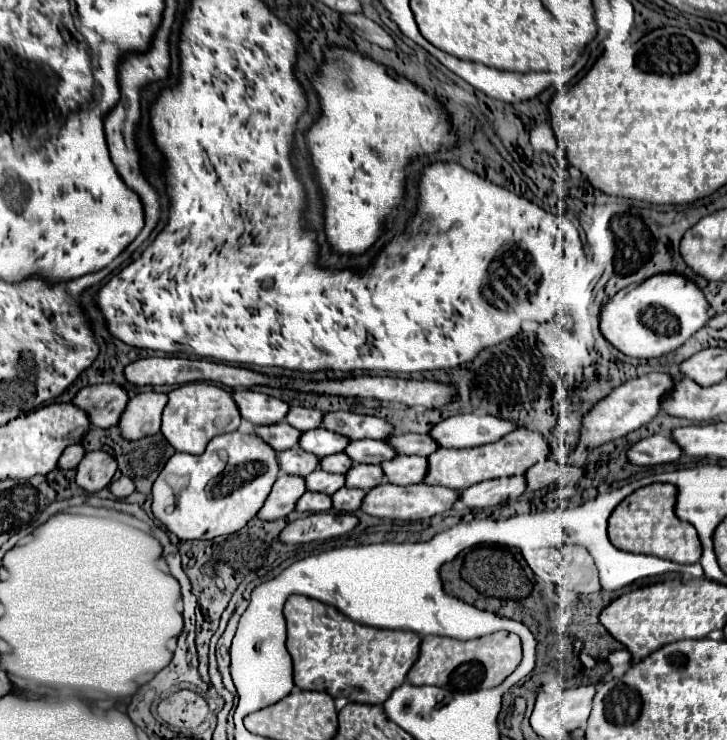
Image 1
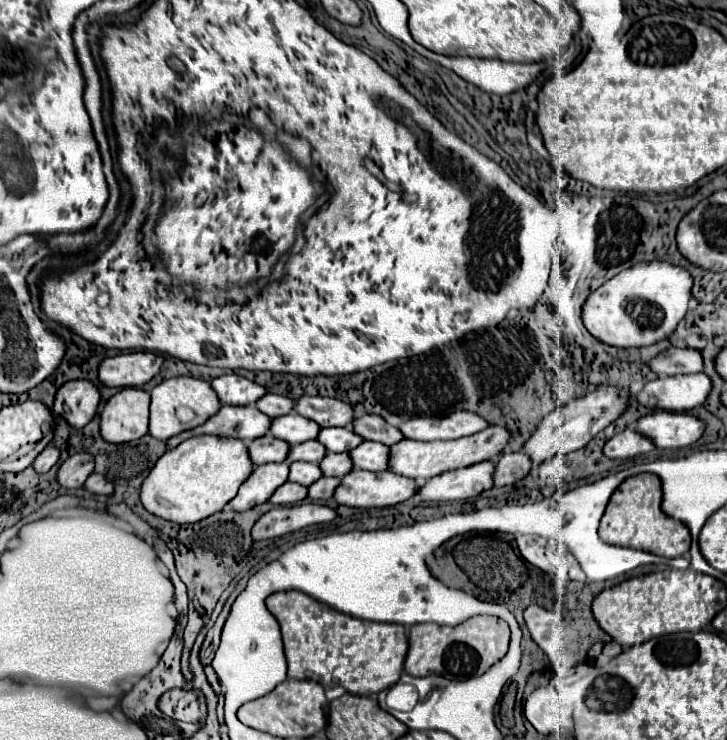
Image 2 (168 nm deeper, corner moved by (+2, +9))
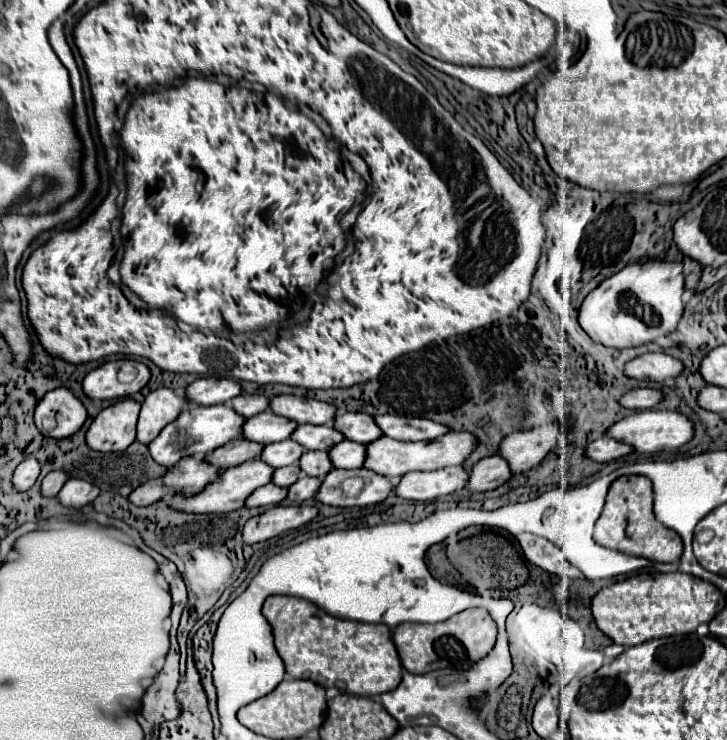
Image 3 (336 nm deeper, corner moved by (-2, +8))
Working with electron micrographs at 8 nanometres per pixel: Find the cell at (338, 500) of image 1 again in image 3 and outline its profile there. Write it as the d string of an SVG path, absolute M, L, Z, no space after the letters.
M303 475L293 485L287 487L287 501L289 503L311 501L315 497L315 489L319 489L319 479L317 477Z

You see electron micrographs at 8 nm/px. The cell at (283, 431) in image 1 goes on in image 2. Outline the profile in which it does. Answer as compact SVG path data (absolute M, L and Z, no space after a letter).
M223 406L207 424L185 432L183 436L175 436L167 442L167 448L177 446L179 442L197 436L197 434L217 434L217 436L229 436L229 438L239 438L245 442L253 442L255 438L261 438L269 432L273 424L273 418L267 414L259 412L257 406L247 406L247 408L235 408L235 406Z

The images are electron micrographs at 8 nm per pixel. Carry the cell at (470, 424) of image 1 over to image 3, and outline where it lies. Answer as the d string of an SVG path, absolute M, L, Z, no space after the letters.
M375 415L373 417L383 435L399 441L433 441L441 433L449 431L431 419L421 417L397 417L397 415Z

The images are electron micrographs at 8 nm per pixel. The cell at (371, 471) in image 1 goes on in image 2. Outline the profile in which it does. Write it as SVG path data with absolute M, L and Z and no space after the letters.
M331 452L327 454L327 458L323 458L323 462L319 466L323 468L325 476L335 476L335 478L347 476L355 468L351 456L347 456L347 454L331 454Z

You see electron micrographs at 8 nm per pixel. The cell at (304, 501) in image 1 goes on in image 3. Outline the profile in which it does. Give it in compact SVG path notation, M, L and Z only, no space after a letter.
M263 485L257 487L247 499L245 499L245 507L269 507L269 505L277 505L287 497L287 489L279 489L277 485Z

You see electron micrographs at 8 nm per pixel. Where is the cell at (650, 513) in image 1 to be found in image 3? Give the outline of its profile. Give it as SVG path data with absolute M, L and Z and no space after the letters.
M625 475L611 483L603 513L595 523L593 539L601 547L615 549L635 557L645 557L649 561L659 561L659 563L677 563L683 551L681 537L655 519L651 481L641 475Z

